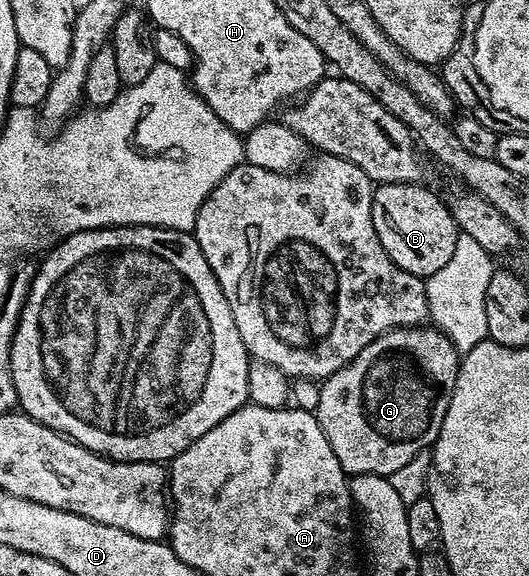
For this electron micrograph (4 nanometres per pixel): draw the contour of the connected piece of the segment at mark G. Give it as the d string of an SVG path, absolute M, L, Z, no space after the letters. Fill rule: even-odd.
M429 324L398 326L379 335L375 340L371 340L371 344L367 344L367 348L363 348L363 352L359 352L359 356L355 356L355 360L351 360L343 368L339 368L339 372L335 372L330 378L324 379L320 383L321 391L317 394L317 406L315 405L317 423L323 428L327 440L335 452L335 460L339 460L346 475L384 474L390 476L398 472L399 468L407 464L409 460L414 460L419 453L428 451L432 447L433 441L439 436L439 428L443 428L443 416L447 416L447 404L451 400L451 392L455 388L455 380L457 379L458 361L459 351L442 330Z

